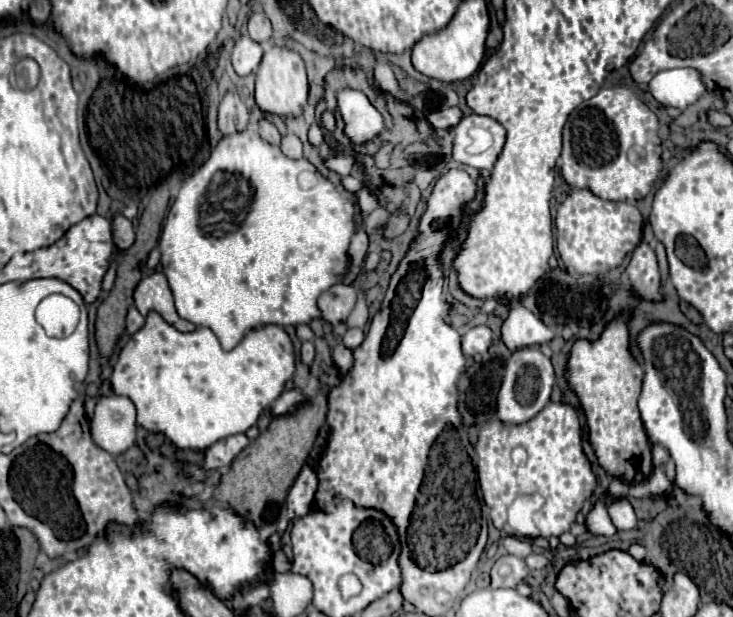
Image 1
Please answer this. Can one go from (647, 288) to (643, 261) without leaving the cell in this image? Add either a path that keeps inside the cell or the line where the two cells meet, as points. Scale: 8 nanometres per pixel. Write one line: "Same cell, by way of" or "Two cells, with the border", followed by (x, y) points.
Same cell, by way of (647, 277), (650, 266)

